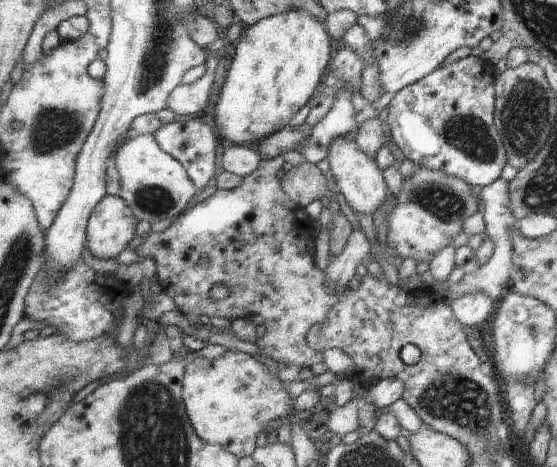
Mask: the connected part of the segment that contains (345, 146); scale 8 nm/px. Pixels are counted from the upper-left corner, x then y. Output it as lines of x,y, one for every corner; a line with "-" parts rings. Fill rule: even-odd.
337,137
330,144
328,160
330,163
330,172
337,182
339,192
343,194
349,208
353,212
361,214
370,214
377,212
385,198
389,188
383,176
383,169
378,165
378,160
373,155
367,154
358,143
358,140
351,137

